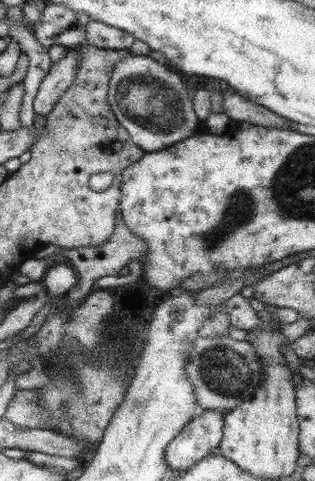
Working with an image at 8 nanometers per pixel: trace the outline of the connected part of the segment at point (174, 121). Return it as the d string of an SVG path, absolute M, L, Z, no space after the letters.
M130 54L116 65L112 71L108 98L119 123L146 153L172 148L193 136L200 124L182 78L148 58L148 55Z

